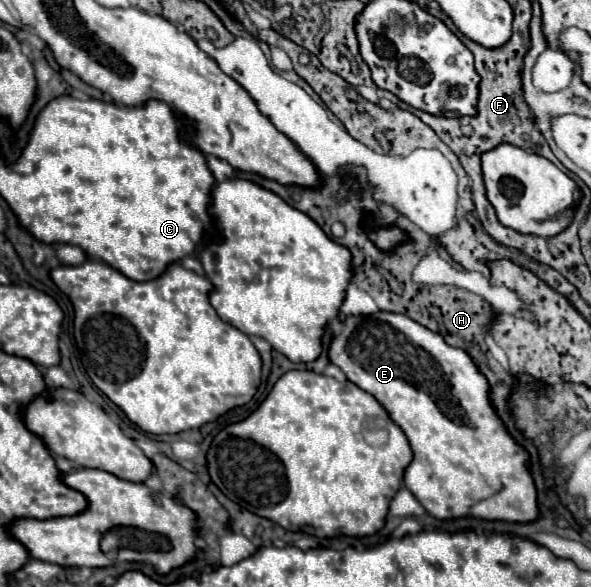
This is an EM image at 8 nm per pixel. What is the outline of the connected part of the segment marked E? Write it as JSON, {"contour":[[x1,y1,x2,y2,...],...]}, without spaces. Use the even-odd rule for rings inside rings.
{"contour":[[377,312,373,316,351,316,343,322,343,332,341,336,335,336,331,340,331,346,329,346,329,358,335,366,339,366,347,378,357,384,361,390,369,392,371,396,375,396,383,408,391,414,393,422,407,434,407,440,411,444,411,450,413,450,413,462,407,466,405,470,405,486,415,494,415,498,421,502,421,506,431,514,435,516,437,520,453,520,453,518,463,518,463,516,473,516,473,518,481,518,481,520,501,520,501,522,533,522,537,520,539,516,539,506,537,506,537,488,535,488,535,482,533,482,533,476,529,472,529,452,517,444,517,440,509,434,509,430,505,428,503,420,499,418,493,402,489,400,489,394,491,394,491,386,485,378,485,374,479,370,479,366,473,362,473,358,461,350,461,348,453,348,449,344,445,344,445,340,439,336,439,334,433,334,431,330,427,330,425,326,417,324,415,320,411,320,409,316,405,314,393,314,393,312],[457,404,461,406,459,408,459,418,453,418,453,416,447,416,449,410,457,410]]}

